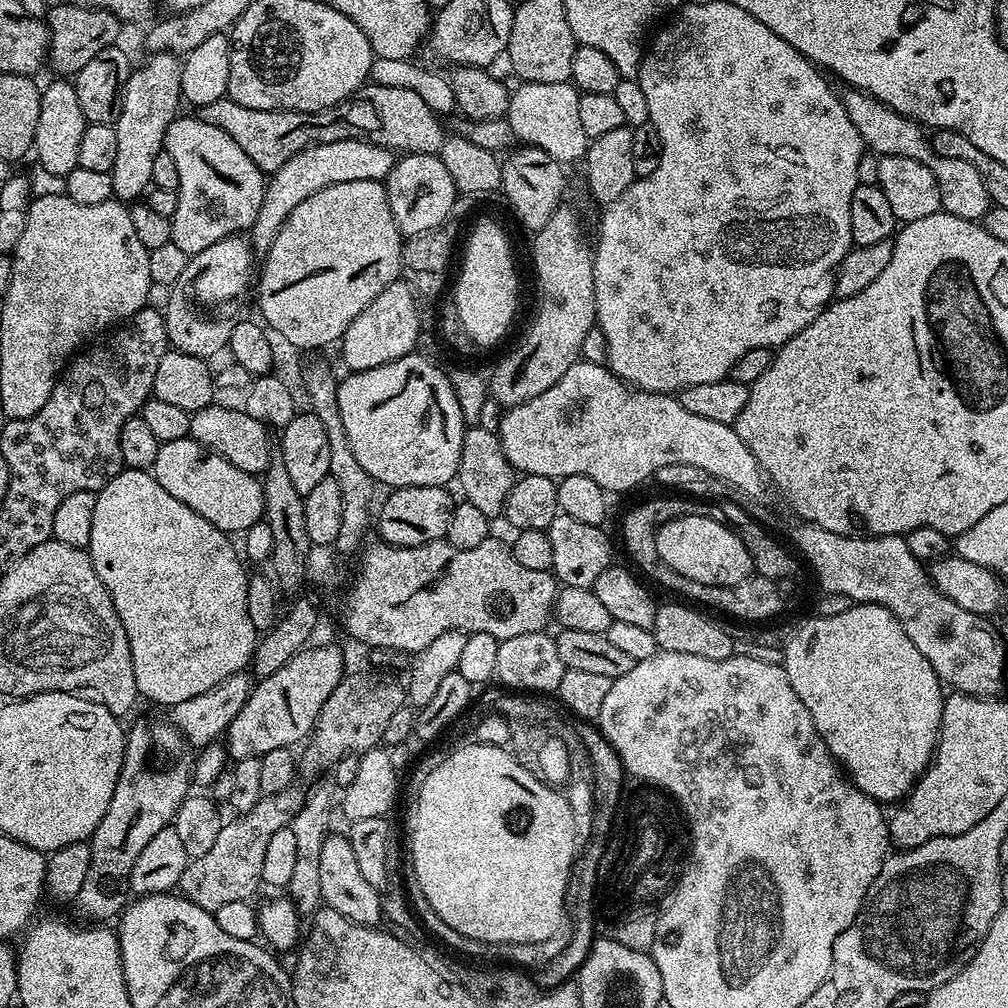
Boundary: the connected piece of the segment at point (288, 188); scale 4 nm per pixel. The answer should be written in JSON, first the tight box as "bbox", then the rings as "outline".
{"bbox":[250,140,394,254],"outline":[[[343,140],[342,142],[326,142],[315,144],[290,158],[276,172],[267,177],[264,185],[264,201],[260,213],[250,229],[250,243],[253,253],[267,254],[278,230],[286,222],[288,215],[310,194],[318,194],[318,190],[326,190],[326,186],[338,182],[362,182],[363,180],[387,180],[394,153],[391,148],[383,148],[365,140]]]}

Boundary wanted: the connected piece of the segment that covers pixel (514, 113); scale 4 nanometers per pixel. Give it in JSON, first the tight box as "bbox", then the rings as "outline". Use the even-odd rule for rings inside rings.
{"bbox":[506,82,590,166],"outline":[[[524,82],[519,85],[521,88],[511,93],[508,98],[508,111],[506,119],[513,137],[525,145],[541,148],[550,154],[560,164],[571,166],[572,163],[583,161],[584,153],[588,151],[590,143],[586,130],[582,130],[582,121],[578,115],[578,102],[581,93],[575,84],[569,82]]]}

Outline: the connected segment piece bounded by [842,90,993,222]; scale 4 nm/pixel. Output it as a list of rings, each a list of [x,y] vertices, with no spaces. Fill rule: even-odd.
[[[848,90],[848,93],[843,93],[842,99],[844,101],[844,109],[846,109],[850,114],[850,122],[854,122],[854,126],[858,130],[858,134],[862,134],[865,145],[867,145],[873,153],[879,154],[880,156],[905,156],[906,158],[914,158],[918,162],[922,162],[927,168],[930,169],[930,171],[932,171],[934,178],[938,182],[938,190],[940,191],[940,206],[943,211],[954,214],[958,218],[966,218],[967,220],[974,220],[977,222],[983,221],[984,216],[987,215],[989,209],[993,207],[993,202],[990,198],[990,194],[986,190],[986,182],[982,182],[982,174],[978,174],[978,170],[974,170],[974,166],[970,166],[970,162],[962,162],[962,158],[942,158],[941,156],[937,156],[932,150],[931,139],[929,139],[926,135],[925,129],[921,127],[921,125],[917,124],[914,120],[908,119],[907,116],[899,116],[898,113],[893,112],[892,109],[886,107],[885,104],[881,104],[880,101],[868,95],[868,93],[863,90]]]

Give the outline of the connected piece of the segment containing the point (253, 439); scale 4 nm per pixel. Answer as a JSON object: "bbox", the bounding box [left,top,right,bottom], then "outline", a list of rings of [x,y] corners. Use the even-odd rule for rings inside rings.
{"bbox":[189,402,274,477],"outline":[[[219,402],[207,404],[202,410],[191,413],[189,418],[191,439],[226,458],[230,466],[238,466],[238,470],[246,470],[246,474],[255,477],[267,472],[268,464],[274,459],[274,444],[268,441],[267,432],[266,425],[258,418],[252,418],[239,407],[227,408]]]}

